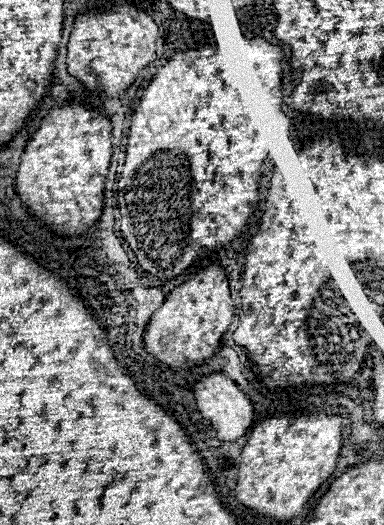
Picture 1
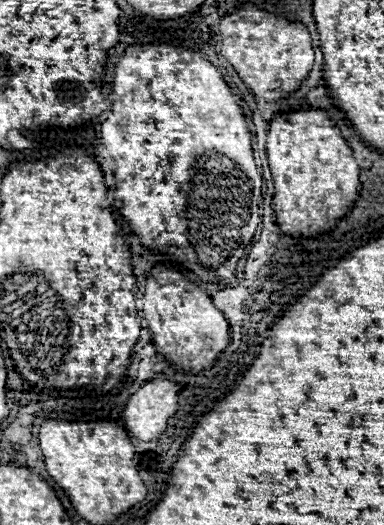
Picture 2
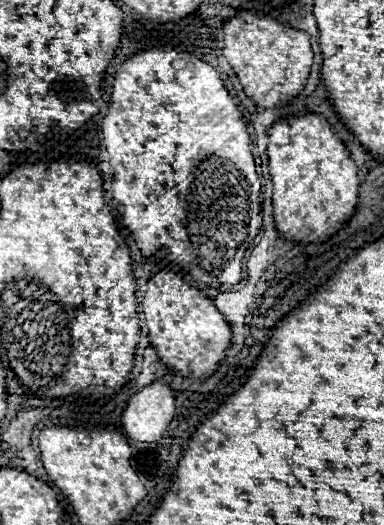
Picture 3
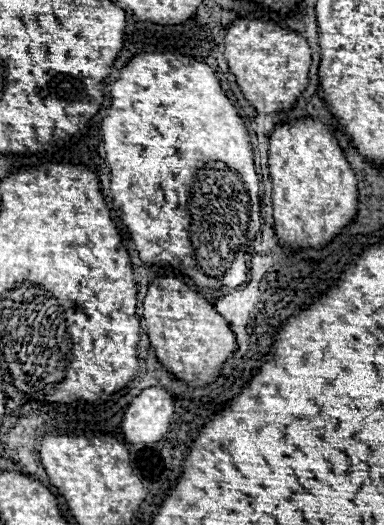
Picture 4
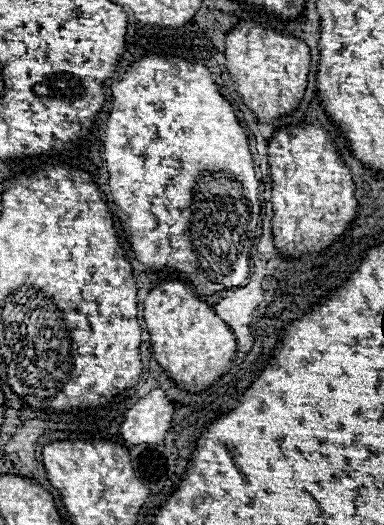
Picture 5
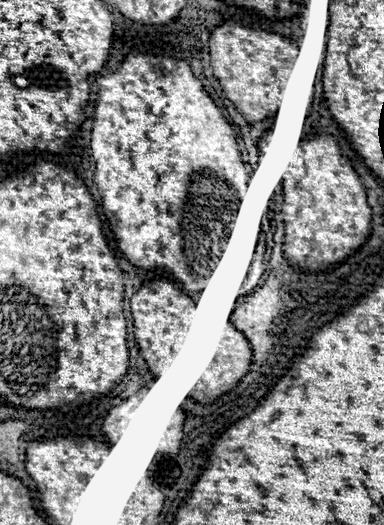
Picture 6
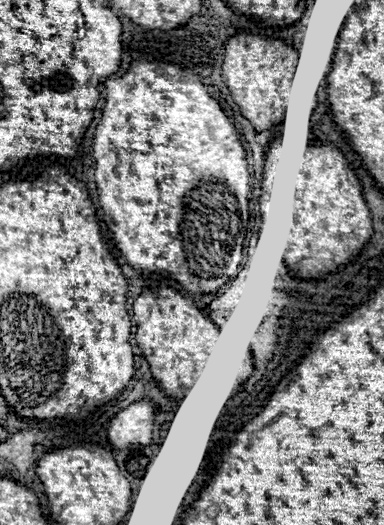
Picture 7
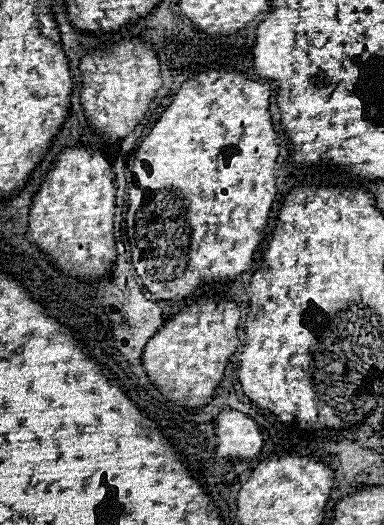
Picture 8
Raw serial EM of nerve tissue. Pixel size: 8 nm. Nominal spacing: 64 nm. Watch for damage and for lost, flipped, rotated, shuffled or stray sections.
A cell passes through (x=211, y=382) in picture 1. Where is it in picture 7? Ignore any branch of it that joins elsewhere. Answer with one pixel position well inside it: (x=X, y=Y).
(x=133, y=424)

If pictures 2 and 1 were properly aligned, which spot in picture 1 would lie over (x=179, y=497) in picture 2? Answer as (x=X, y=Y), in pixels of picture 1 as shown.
(x=198, y=500)

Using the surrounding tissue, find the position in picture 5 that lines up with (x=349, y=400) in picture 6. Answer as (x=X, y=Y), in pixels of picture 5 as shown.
(x=331, y=392)

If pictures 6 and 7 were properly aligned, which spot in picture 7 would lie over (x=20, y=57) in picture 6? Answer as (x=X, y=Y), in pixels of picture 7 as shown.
(x=37, y=64)

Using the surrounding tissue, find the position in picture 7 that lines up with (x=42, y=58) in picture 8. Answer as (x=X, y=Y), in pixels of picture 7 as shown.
(x=357, y=65)

